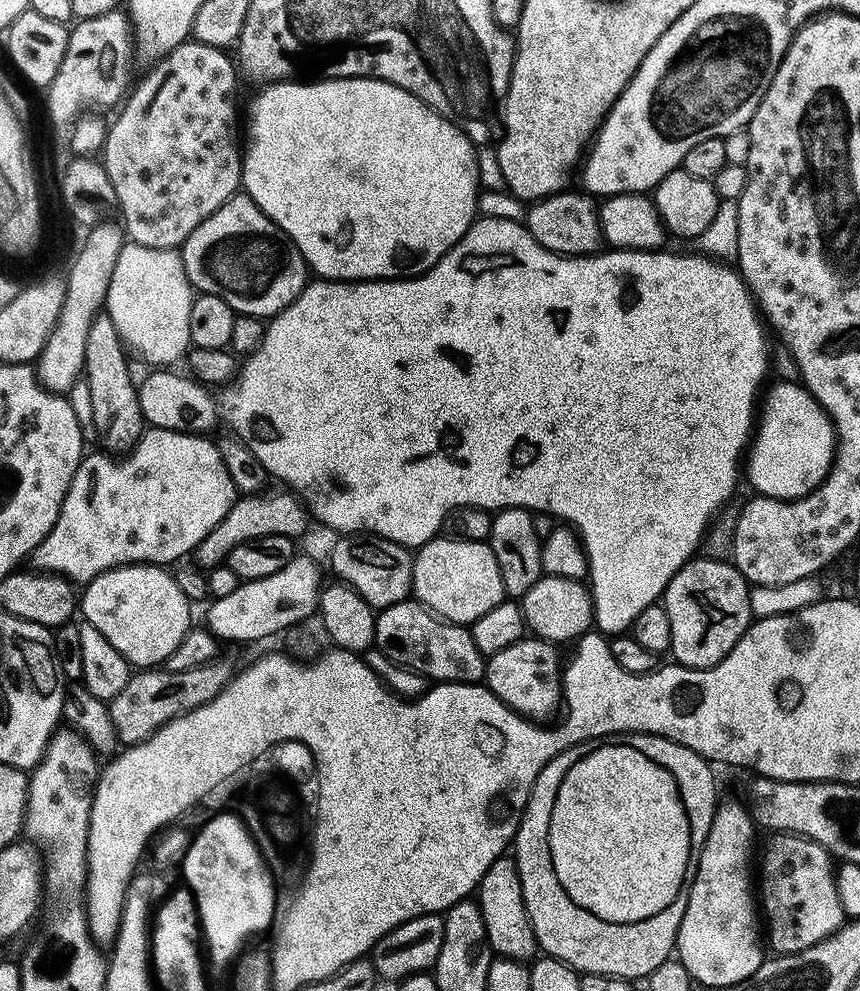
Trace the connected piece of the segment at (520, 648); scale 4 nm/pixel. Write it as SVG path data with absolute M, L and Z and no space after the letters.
M525 638L506 644L499 648L494 655L487 657L484 665L483 683L507 708L513 708L521 716L529 718L544 718L556 707L562 704L562 667L560 668L560 656L557 645L539 638Z

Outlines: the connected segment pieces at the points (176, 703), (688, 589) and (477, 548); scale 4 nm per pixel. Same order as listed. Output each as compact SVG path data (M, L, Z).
M213 658L206 664L178 673L167 670L140 670L132 675L126 686L122 686L120 693L108 704L119 743L131 746L149 740L162 725L173 720L175 716L213 700L230 679L228 664L220 659Z
M702 556L688 560L676 571L674 578L670 578L670 582L664 587L662 597L662 606L670 618L670 656L673 656L676 664L687 668L713 668L715 664L722 662L722 658L726 658L726 654L734 650L754 619L748 579L727 559L711 560L708 556Z
M437 538L415 549L412 561L412 592L429 612L461 626L471 625L482 614L494 610L506 598L500 567L488 542Z

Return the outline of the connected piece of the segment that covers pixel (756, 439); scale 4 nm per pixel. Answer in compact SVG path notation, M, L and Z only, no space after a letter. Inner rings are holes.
M784 380L767 389L746 453L746 480L752 483L751 491L775 500L796 500L810 494L831 472L832 458L836 455L831 416L803 383L795 383Z

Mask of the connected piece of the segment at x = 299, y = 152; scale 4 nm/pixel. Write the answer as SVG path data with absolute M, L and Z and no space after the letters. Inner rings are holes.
M351 76L345 80L316 78L313 84L299 84L296 80L299 79L284 78L276 82L280 84L272 84L269 88L262 89L261 92L257 94L256 101L252 104L252 109L248 112L248 140L246 136L246 143L242 148L243 191L292 239L292 241L294 241L296 248L302 254L302 258L308 263L309 269L311 269L317 277L325 280L398 280L409 276L420 276L423 272L429 272L429 270L459 242L462 238L462 234L466 234L466 230L478 216L478 197L482 191L482 185L480 185L480 168L476 165L477 149L474 147L472 141L469 140L465 132L453 123L453 121L448 120L445 116L438 115L433 108L422 103L414 94L410 94L406 90L402 90L398 86L394 86L385 80L369 80L366 76Z

